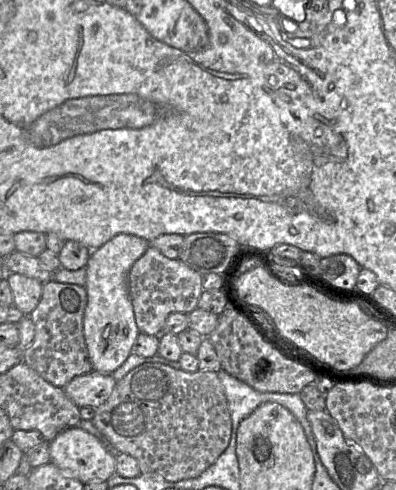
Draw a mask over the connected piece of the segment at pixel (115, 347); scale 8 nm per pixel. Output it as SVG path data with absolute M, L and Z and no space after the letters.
M121 233L89 255L85 290L87 305L83 318L85 344L93 371L112 374L133 352L140 333L128 292L128 275L133 264L146 252L149 241L139 236Z

